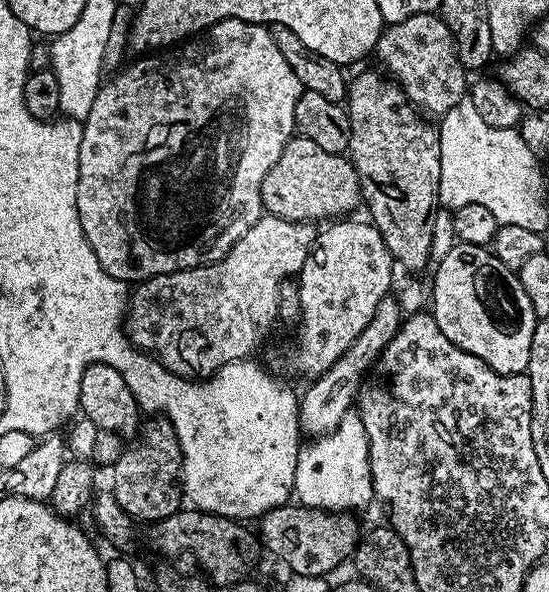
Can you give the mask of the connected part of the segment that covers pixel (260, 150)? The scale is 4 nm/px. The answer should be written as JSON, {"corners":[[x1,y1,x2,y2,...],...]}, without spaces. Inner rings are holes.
{"corners":[[225,19,207,27,197,37,183,42,174,53,171,59,171,52,166,49,143,54,115,79,107,78,98,88,96,102,82,123,80,173,76,185,76,209,80,213,80,225,84,229,84,237,88,237,88,245,92,245,92,253,96,253,96,261,104,265,107,276,127,285,137,285,144,279,164,273,203,267,225,257,232,245,236,245,236,241,240,241,240,237,244,237,244,233,248,233,248,229,252,229,252,225,256,225,256,221,262,218,264,177,268,177,268,169,276,165,280,153,284,153,284,145,288,145,288,141,296,134,296,101,300,101,304,88,300,77,292,73,292,65,284,61,284,53,280,53,274,32,269,26,249,23,243,19]]}

